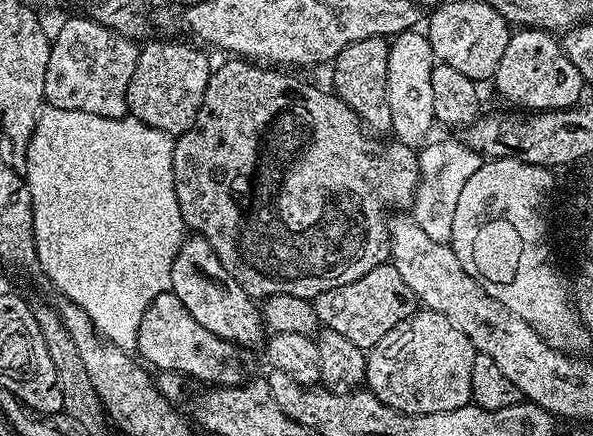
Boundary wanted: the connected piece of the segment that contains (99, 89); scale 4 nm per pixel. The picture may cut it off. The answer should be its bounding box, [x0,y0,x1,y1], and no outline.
[44,17,139,119]

